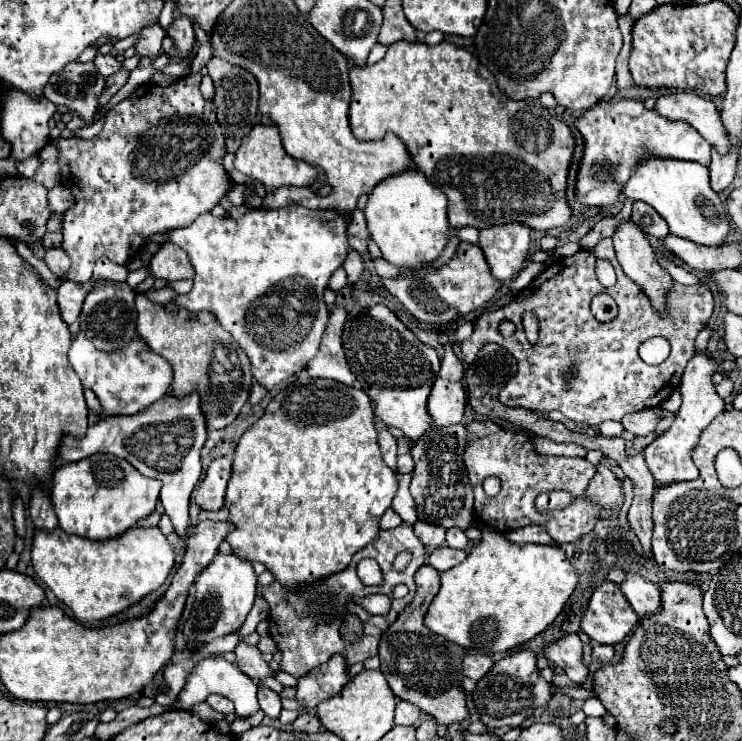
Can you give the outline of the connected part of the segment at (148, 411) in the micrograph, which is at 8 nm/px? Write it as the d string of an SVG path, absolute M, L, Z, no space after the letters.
M190 393L190 397L182 399L174 395L164 395L154 405L138 411L136 415L102 417L94 425L88 425L88 433L82 439L74 435L64 435L56 451L56 461L72 463L86 459L94 453L110 453L126 459L142 475L162 481L160 501L164 505L164 513L172 519L174 531L178 535L186 535L190 519L188 499L200 479L200 449L206 443L206 435L206 417L202 417L198 393Z

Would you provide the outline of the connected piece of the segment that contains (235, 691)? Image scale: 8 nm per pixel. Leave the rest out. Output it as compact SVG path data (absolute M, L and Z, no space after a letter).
M206 657L206 659L202 659L202 661L192 669L186 687L178 693L178 697L176 697L176 701L174 701L172 707L176 707L176 709L178 709L178 707L180 707L180 709L190 709L190 707L194 707L196 703L206 701L208 695L218 693L218 695L224 695L224 697L228 697L228 699L234 701L234 705L236 705L236 715L238 715L238 717L252 717L254 713L260 711L260 705L258 705L258 699L256 699L256 689L258 689L258 685L254 685L254 681L252 681L250 677L246 677L236 665L228 663L228 661L222 659L222 657Z

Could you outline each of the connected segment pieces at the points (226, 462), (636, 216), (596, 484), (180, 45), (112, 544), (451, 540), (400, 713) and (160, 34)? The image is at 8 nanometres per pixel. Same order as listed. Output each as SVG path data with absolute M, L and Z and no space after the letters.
M220 457L210 463L202 483L194 491L194 501L200 509L220 511L224 507L224 495L230 471L232 471L232 461L228 457Z
M634 201L632 207L632 221L646 233L652 235L656 239L664 239L670 231L666 221L662 221L662 217L658 217L658 213L654 213L654 209L650 209L650 205L642 203L642 201Z
M604 463L596 465L596 475L590 481L590 487L586 491L592 501L600 503L604 509L618 509L624 501L622 481L618 473L614 473Z
M176 15L174 21L168 27L168 35L176 41L176 49L178 55L182 59L192 57L192 45L194 45L194 29L192 29L192 21L188 17Z
M56 527L54 531L36 531L32 567L44 585L72 609L74 617L90 625L158 589L174 567L174 549L158 527L134 527L118 541L82 541L82 537L70 537Z
M454 527L454 529L448 529L448 531L446 531L446 543L448 543L450 547L454 547L454 549L466 549L466 545L468 545L470 541L468 541L468 537L464 535L462 529Z
M398 701L396 705L396 717L394 723L396 725L416 725L416 721L422 717L422 711L406 701Z
M150 25L142 29L138 41L136 41L136 55L140 57L156 57L162 47L162 39L166 37L166 31L160 25Z

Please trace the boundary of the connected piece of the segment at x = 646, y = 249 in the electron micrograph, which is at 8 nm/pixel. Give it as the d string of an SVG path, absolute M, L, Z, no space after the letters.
M628 221L628 223L622 223L620 227L618 227L618 231L614 233L614 249L616 249L616 257L618 257L618 261L620 261L620 265L622 265L622 269L624 269L624 273L638 285L638 287L642 287L642 291L644 291L644 295L650 299L650 303L652 303L652 309L654 309L654 313L658 313L660 317L664 317L668 311L668 293L672 291L672 287L674 287L674 279L670 277L670 273L666 271L666 269L662 269L660 267L660 263L658 263L658 259L656 259L656 253L654 253L654 249L652 249L652 245L648 243L648 239L646 239L646 235L632 223L632 221Z

